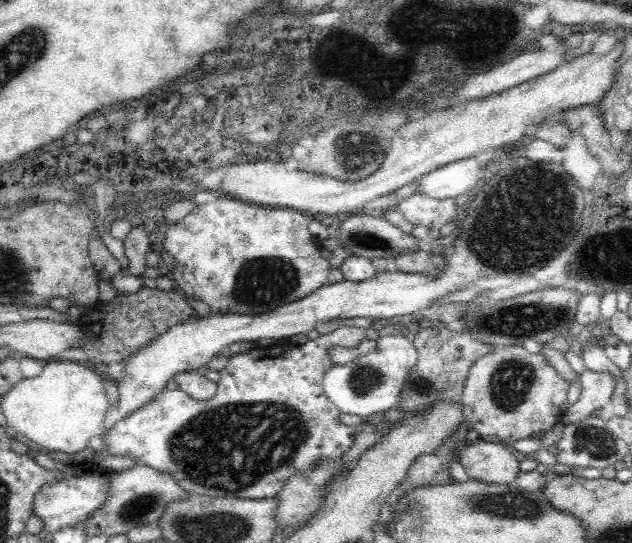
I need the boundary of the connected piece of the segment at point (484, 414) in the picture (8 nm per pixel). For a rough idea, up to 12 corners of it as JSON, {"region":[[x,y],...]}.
{"region":[[496,347],[460,398],[481,439],[548,432],[570,387],[540,353]]}

